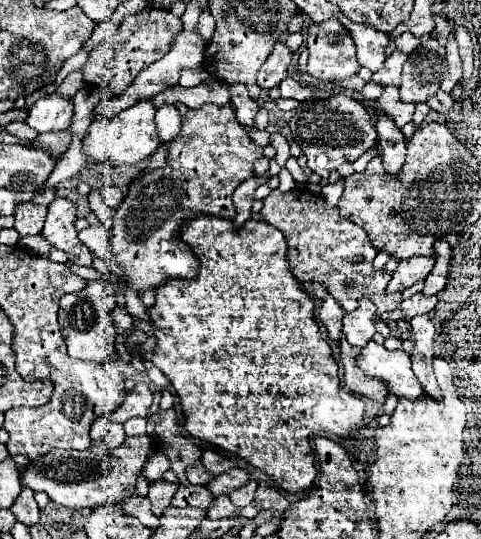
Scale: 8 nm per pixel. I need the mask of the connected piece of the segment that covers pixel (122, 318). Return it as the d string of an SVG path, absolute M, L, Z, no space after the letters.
M118 305L112 311L112 315L114 315L114 321L116 321L117 335L123 334L126 328L131 328L134 323L132 316Z

